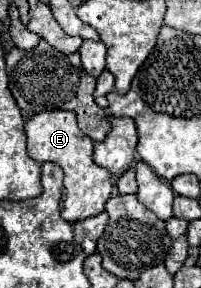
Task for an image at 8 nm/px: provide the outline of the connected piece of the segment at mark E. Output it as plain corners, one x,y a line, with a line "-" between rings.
64,110
40,112
26,122
24,132
26,132
28,156
36,162
50,160
50,162
58,164
64,172
64,198
62,198
62,206
60,206
62,218
68,220
70,224
74,224
78,220
100,214
112,192
110,172
92,160
94,142
92,142
92,138
82,134
82,130
78,128
76,116
72,112
64,112

